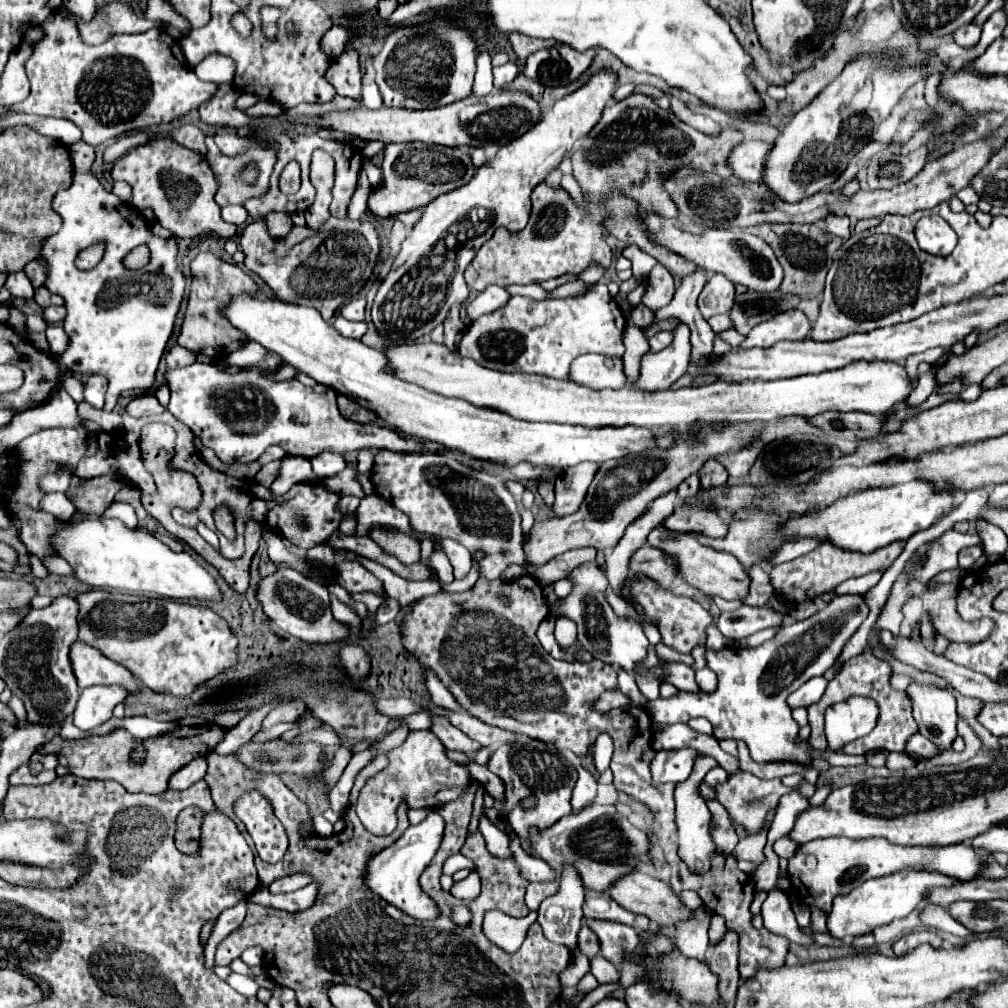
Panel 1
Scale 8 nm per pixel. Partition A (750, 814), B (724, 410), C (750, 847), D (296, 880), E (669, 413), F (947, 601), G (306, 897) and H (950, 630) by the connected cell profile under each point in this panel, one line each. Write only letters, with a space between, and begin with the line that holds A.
A
B E
C
D
F H
G

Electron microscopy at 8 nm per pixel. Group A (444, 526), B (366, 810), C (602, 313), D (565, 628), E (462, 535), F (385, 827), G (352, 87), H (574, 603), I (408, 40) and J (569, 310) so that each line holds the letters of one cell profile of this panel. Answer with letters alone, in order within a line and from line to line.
A E
B F
C J
D
G
H
I

